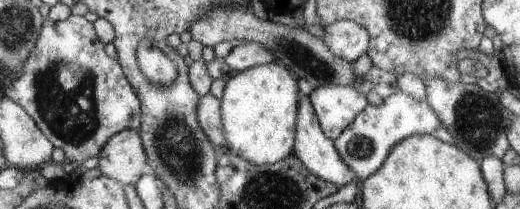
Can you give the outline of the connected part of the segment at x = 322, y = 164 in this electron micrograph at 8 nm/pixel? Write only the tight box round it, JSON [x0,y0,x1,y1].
[292,93,358,189]

